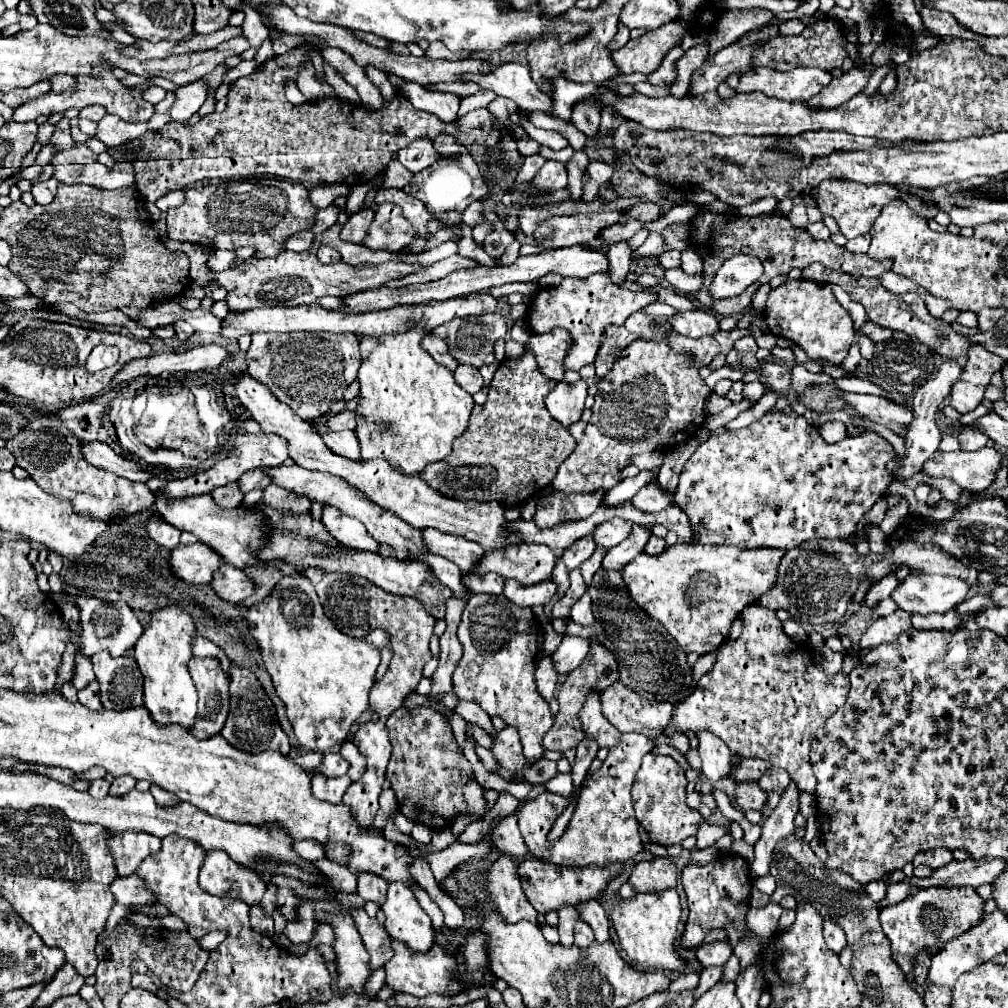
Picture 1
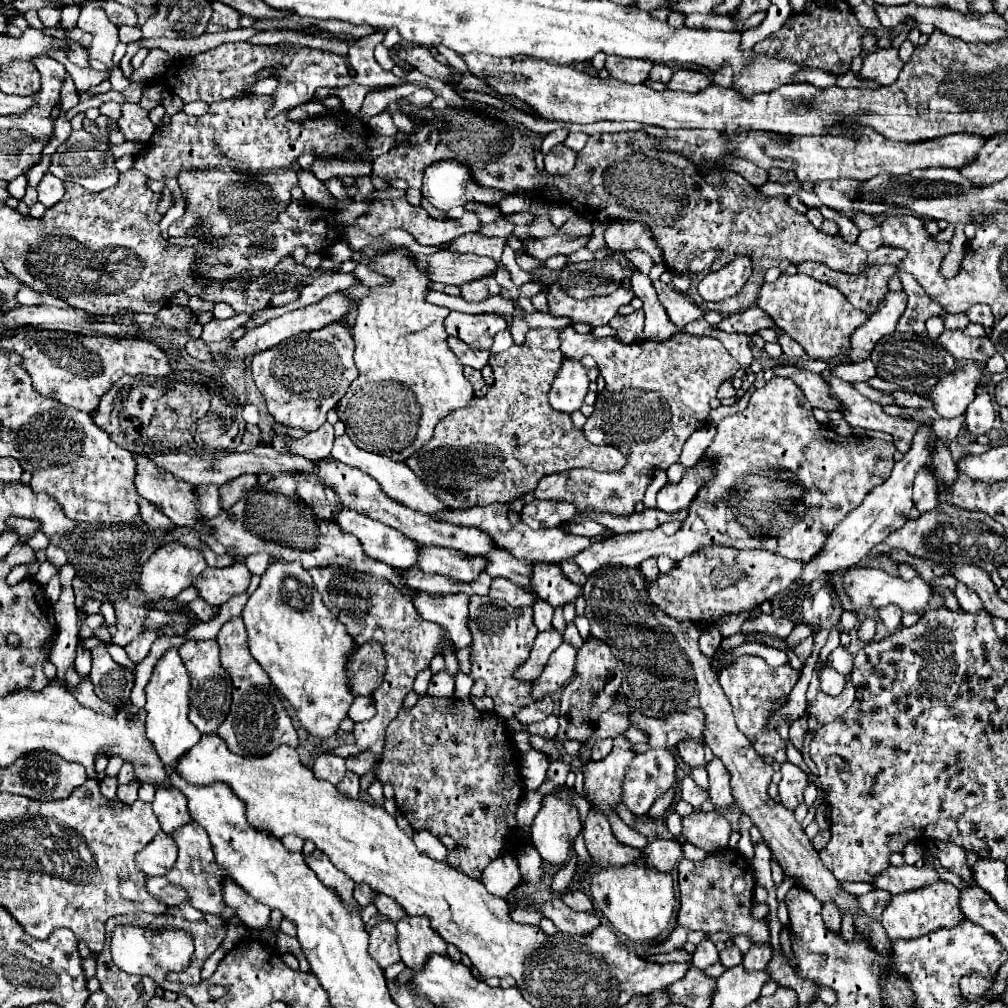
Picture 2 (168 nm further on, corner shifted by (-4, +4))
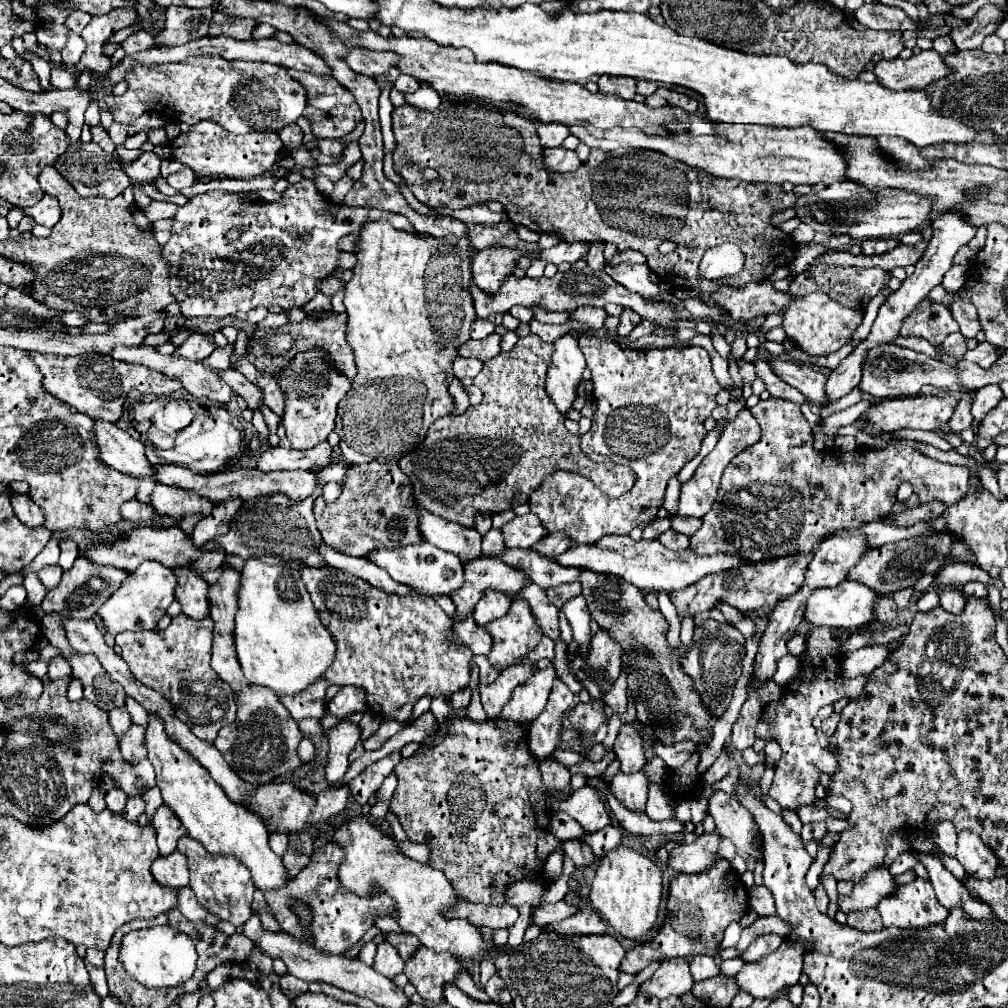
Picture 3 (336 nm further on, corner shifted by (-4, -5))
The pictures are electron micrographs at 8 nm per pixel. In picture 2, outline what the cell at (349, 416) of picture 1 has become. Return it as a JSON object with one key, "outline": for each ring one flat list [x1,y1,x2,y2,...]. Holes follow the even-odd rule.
{"outline":[[326,422,316,432,310,432,298,440,292,440,292,444,288,444,286,450,290,454,308,458,310,462,320,462,330,456,332,442,334,442,334,428,332,428,332,424]]}

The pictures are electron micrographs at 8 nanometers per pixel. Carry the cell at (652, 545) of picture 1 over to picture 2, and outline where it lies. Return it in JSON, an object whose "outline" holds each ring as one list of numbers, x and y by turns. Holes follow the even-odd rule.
{"outline":[[649,558,645,560,640,565,640,568,642,573,644,574,644,579,646,583,651,584,657,579,659,575,659,569,657,567,656,558]]}

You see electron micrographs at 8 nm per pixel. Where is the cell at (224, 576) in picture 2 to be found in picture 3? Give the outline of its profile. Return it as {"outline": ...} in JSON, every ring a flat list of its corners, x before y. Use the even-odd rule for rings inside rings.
{"outline":[[176,569,178,585,176,585,176,599,182,605,182,613,192,619,204,619,210,615,210,599,208,589,210,583,206,583,200,575,192,575,186,569]]}

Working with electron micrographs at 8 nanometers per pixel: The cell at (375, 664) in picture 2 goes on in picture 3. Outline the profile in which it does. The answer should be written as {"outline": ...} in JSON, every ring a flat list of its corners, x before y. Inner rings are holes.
{"outline":[[342,687,336,693,336,697,328,701,328,711,342,719,364,709,366,709,366,691,358,687]]}

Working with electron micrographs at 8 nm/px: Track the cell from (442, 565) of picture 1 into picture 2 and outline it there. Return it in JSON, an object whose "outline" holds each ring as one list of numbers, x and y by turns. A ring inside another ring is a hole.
{"outline":[[458,672,458,676,456,676,456,696,462,700,462,702,466,702,466,704,470,704,470,688,472,688,472,684,474,684,474,680,468,676,468,674,464,674,464,672]]}

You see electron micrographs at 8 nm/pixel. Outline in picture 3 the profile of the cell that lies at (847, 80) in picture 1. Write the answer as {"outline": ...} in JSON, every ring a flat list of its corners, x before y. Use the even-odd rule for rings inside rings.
{"outline":[[930,49,922,51,918,55,912,55,910,59,890,59,880,61,874,67,876,79,892,91,900,89,924,89,926,83,932,83,936,79,942,79,948,75,950,69,942,63,942,57]]}

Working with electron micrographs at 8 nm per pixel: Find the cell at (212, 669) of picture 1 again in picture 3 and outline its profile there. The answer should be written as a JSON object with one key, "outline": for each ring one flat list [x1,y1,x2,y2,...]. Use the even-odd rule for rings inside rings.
{"outline":[[180,613,178,617,172,619,170,627,166,627,162,631,134,631,134,633,124,631,124,633,116,635,116,645,122,647,122,659,128,663,134,679,160,691,176,707,176,715,192,729,192,733,198,739,208,741,208,743,212,743,218,737,218,731,222,727,226,727,228,723,232,723,236,719,234,691,210,667,212,629,214,629,214,623,210,617,190,619,188,615]]}

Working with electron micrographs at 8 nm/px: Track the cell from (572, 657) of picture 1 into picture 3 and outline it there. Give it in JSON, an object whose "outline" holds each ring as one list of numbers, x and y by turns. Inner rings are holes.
{"outline":[[552,665,532,675,532,679,524,683,524,687,516,687,516,691,512,693,512,699,508,701,508,707,504,707,502,711,502,719,508,719,520,725,536,719,544,711,556,679,558,675]]}

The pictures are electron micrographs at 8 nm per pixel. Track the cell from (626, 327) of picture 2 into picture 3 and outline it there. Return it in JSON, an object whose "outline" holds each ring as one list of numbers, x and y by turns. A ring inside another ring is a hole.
{"outline":[[624,309,624,313,620,315,620,325,618,325,618,335,628,335,638,323,642,321,642,317,634,311,628,311,628,309]]}

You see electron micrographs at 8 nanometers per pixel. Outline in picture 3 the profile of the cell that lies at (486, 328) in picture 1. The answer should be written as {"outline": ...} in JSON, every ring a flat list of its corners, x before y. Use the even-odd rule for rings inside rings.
{"outline":[[492,333,484,339,468,339,460,349,460,355,464,357,476,357,480,361,488,361,500,353,500,335]]}

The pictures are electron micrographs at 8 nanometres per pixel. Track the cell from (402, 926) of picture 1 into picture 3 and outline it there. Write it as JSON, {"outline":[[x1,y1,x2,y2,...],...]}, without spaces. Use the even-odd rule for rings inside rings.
{"outline":[[418,947,406,961,404,973,416,987,418,995,426,1001,442,1001,444,983,454,983,456,973,464,969,464,963,448,953,434,953,432,949]]}

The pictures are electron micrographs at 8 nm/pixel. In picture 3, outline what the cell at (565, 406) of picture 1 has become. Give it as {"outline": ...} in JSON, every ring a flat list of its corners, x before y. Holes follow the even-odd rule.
{"outline":[[564,335,554,341,554,355,546,375,546,393,556,409,566,417,572,411,574,401,578,397,578,385,582,383,582,371,586,367,584,355,578,347,578,339,572,335]]}

